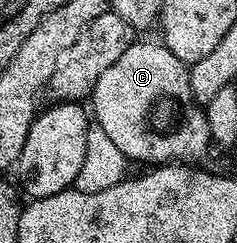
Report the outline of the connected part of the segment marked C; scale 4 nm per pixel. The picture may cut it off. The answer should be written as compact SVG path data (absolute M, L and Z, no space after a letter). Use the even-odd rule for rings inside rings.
M134 40L127 52L123 52L123 56L119 56L119 60L115 60L115 64L111 64L111 68L103 72L103 76L99 76L91 95L91 118L96 126L107 132L107 137L119 148L119 152L123 152L126 160L133 161L134 158L137 162L149 162L147 164L196 162L211 146L212 138L205 111L193 104L189 69L186 63L179 60L179 56L175 56L160 41ZM171 96L190 107L184 112L174 132L156 138L149 131L149 109L156 102Z

